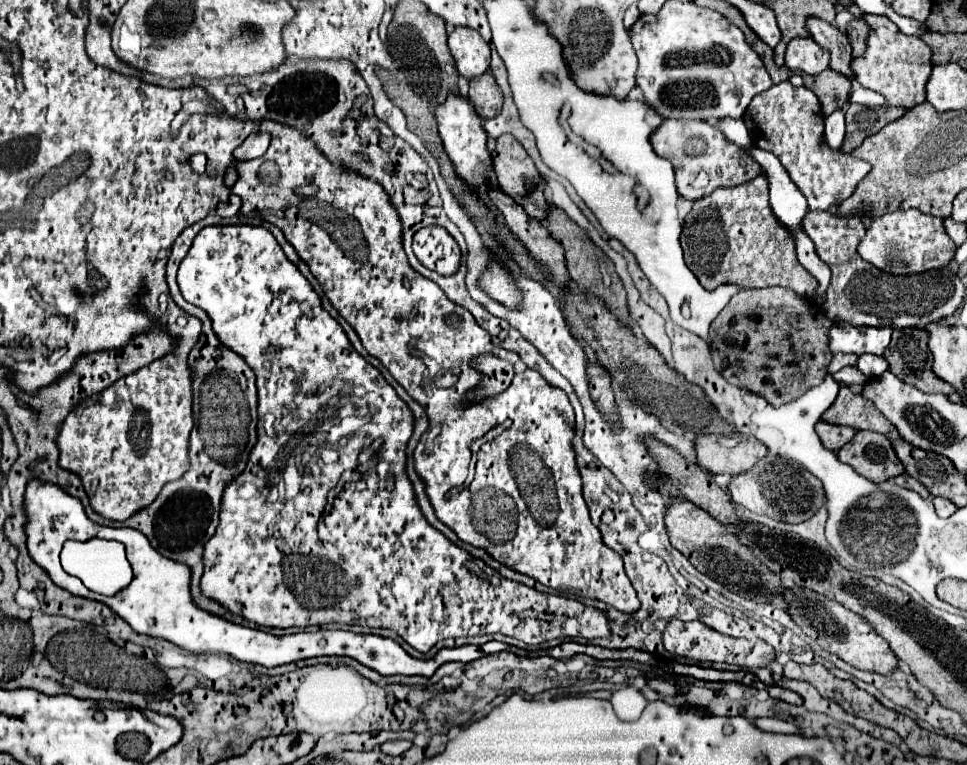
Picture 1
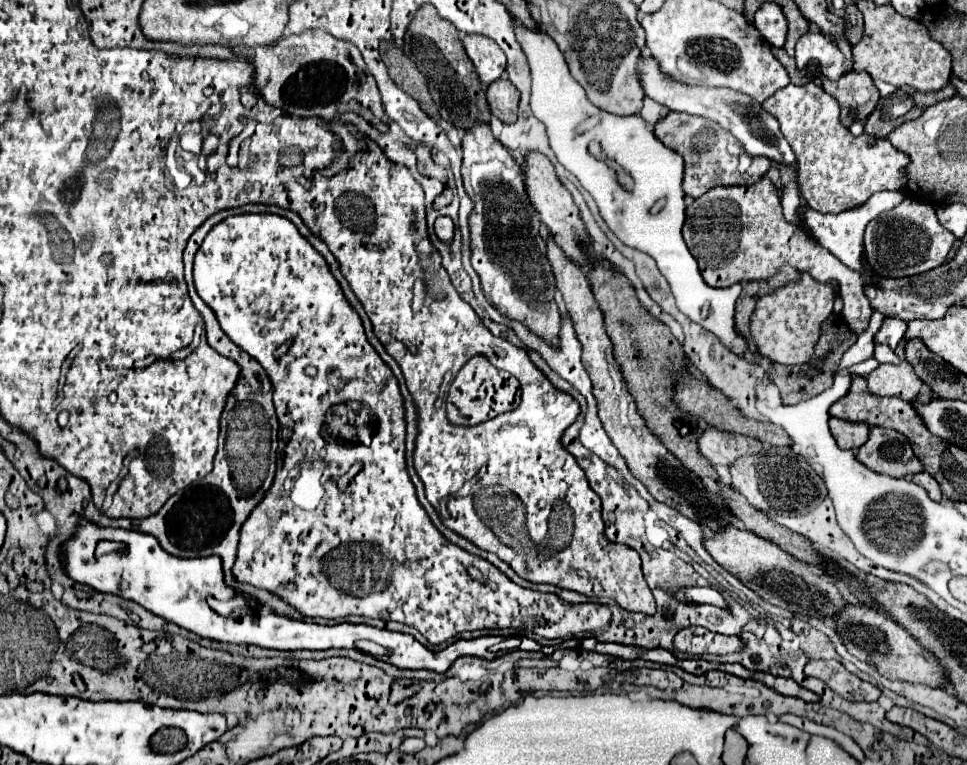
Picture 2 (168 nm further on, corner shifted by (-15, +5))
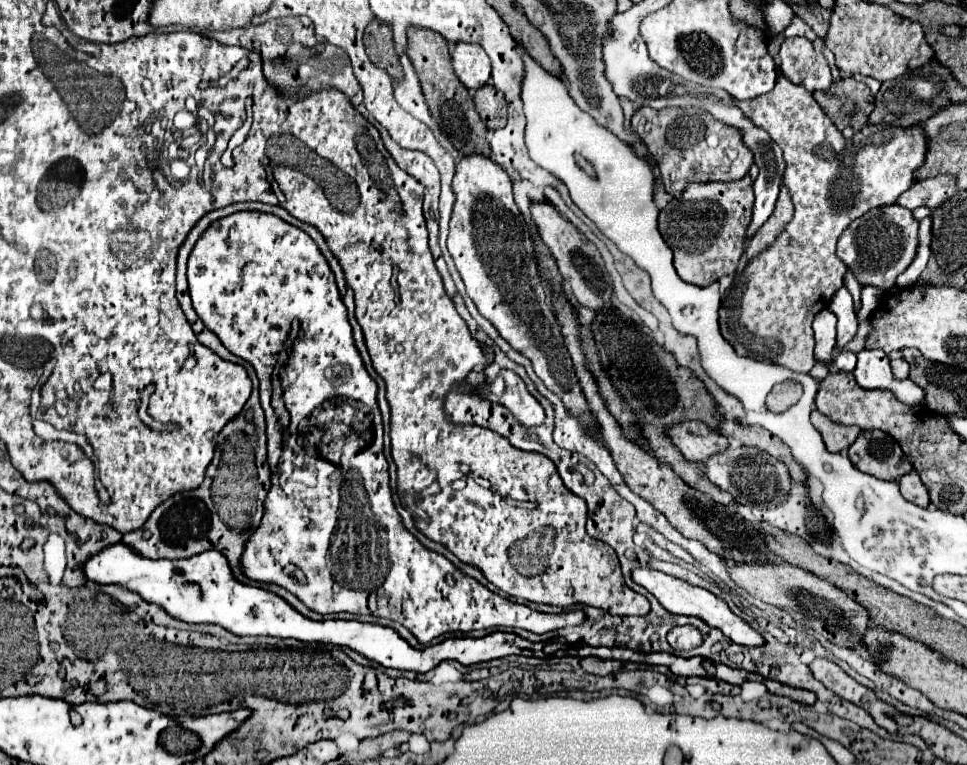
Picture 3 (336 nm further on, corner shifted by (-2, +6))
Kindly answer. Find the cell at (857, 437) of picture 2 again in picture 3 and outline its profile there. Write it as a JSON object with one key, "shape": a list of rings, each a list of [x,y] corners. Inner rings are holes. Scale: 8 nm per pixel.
{"shape":[[[813,409],[813,413],[811,413],[811,423],[821,433],[825,447],[831,453],[839,453],[839,451],[847,449],[857,439],[857,435],[861,433],[861,427],[857,427],[857,425],[845,427],[845,425],[833,423],[829,417],[825,417],[817,409]]]}

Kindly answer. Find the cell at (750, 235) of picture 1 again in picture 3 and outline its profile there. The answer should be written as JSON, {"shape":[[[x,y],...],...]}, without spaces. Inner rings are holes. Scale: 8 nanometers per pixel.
{"shape":[[[751,177],[733,183],[691,183],[679,199],[671,199],[659,213],[659,231],[673,251],[677,275],[693,285],[707,287],[723,275],[733,275],[745,251],[743,231],[751,219]]]}

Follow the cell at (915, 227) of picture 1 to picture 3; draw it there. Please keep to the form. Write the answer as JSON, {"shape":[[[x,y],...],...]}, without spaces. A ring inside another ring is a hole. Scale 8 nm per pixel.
{"shape":[[[899,205],[873,209],[871,213],[855,219],[849,229],[843,231],[835,255],[849,267],[861,287],[873,285],[885,291],[895,285],[897,275],[903,273],[913,261],[917,249],[917,229],[919,223],[913,219],[909,209],[903,209]]]}

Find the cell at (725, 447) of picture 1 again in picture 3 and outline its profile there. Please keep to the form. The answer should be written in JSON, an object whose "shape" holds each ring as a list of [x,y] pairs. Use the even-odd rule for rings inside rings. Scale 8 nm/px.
{"shape":[[[701,421],[677,423],[667,429],[667,435],[687,461],[707,461],[713,453],[727,449],[727,439]]]}

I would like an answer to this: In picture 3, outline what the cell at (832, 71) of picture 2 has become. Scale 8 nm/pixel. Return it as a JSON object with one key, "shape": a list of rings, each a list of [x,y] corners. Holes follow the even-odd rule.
{"shape":[[[789,37],[783,41],[781,51],[781,73],[795,85],[803,85],[809,93],[825,91],[831,87],[833,77],[827,59],[813,43],[805,37]]]}

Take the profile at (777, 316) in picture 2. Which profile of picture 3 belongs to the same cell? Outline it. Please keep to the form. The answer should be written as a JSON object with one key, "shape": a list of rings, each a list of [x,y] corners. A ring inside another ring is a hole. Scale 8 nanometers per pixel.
{"shape":[[[779,75],[771,93],[763,97],[753,97],[747,101],[735,101],[743,115],[759,125],[769,137],[783,149],[787,177],[783,177],[793,199],[793,219],[777,235],[775,243],[763,253],[753,257],[747,267],[735,275],[733,287],[727,299],[723,299],[719,309],[719,325],[723,337],[735,347],[739,355],[753,357],[765,363],[779,363],[791,371],[809,373],[815,365],[813,361],[813,317],[823,311],[833,293],[843,285],[843,275],[847,267],[835,257],[835,245],[839,235],[855,221],[875,207],[887,207],[897,201],[897,197],[911,189],[917,181],[915,171],[923,165],[927,153],[927,135],[919,125],[899,127],[899,125],[867,125],[855,133],[853,139],[845,139],[841,131],[831,123],[831,119],[819,109],[819,103],[799,85],[791,85],[787,77]]]}

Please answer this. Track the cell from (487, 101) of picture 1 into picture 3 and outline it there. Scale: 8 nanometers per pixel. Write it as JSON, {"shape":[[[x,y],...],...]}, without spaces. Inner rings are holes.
{"shape":[[[485,85],[475,93],[473,101],[487,129],[501,129],[507,125],[507,101],[499,89]]]}

